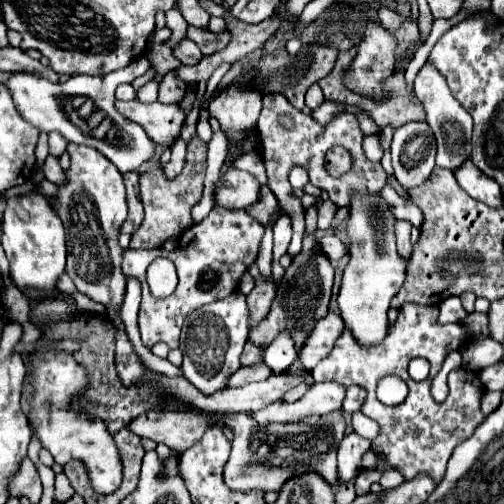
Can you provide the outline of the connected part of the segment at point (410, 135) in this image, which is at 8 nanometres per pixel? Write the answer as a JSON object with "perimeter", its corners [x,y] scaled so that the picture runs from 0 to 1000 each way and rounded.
{"perimeter":[[[810,242],[786,254],[774,290],[782,349],[810,381],[833,369],[861,337],[865,278],[845,242]]]}

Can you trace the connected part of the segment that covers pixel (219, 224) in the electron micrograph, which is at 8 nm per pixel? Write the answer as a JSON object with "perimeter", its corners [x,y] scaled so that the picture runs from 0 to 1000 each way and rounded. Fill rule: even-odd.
{"perimeter":[[[429,409],[401,440],[365,456],[365,464],[353,472],[353,492],[341,500],[329,500],[325,492],[310,492],[310,496],[254,492],[254,496],[246,496],[242,536],[250,548],[270,552],[280,563],[282,591],[274,647],[278,647],[278,667],[282,667],[286,687],[302,690],[313,679],[329,679],[337,690],[355,690],[365,631],[393,607],[417,603],[417,599],[448,587],[448,579],[460,579],[472,571],[476,548],[488,540],[488,532],[512,508],[520,468],[524,468],[524,448],[516,448],[516,440],[508,440],[488,417],[456,421],[456,417]],[[310,508],[337,512],[353,536],[357,560],[333,591],[306,591],[290,575],[290,528]],[[274,512],[278,512],[278,532],[270,528],[274,520],[266,520]]]}

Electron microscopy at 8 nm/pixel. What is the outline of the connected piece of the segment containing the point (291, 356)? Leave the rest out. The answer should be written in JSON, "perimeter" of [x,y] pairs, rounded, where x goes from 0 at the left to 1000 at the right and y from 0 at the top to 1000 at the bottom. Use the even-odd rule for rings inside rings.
{"perimeter":[[[556,663],[552,671],[544,671],[544,679],[524,698],[524,718],[544,734],[544,742],[563,738],[587,710],[591,706],[583,694],[583,679],[567,663]]]}

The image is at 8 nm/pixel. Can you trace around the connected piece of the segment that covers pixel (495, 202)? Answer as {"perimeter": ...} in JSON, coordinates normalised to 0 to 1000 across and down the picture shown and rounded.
{"perimeter":[[[937,317],[921,321],[913,337],[901,337],[901,349],[921,381],[929,381],[940,397],[952,397],[976,413],[996,409],[996,385],[992,385],[992,365],[976,353],[968,353],[960,341],[944,337]]]}

